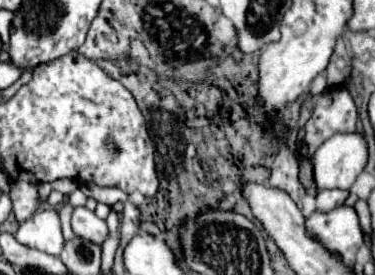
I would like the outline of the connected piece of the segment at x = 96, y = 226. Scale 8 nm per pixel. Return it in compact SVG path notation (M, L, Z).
M75 207L71 215L71 229L77 237L87 239L91 243L101 245L107 237L107 223L99 219L93 211L87 207Z

